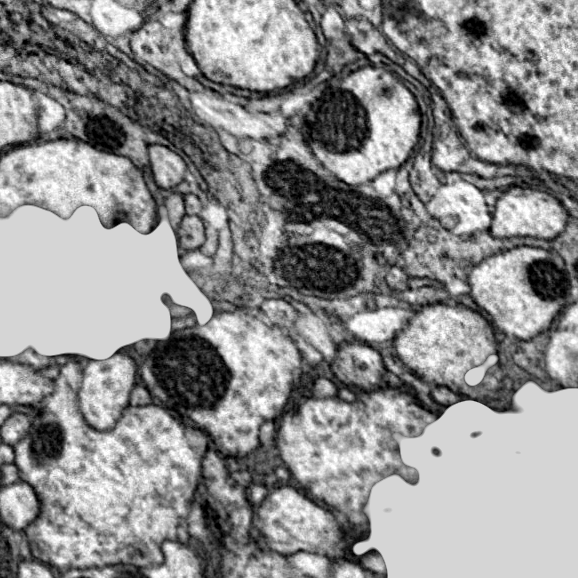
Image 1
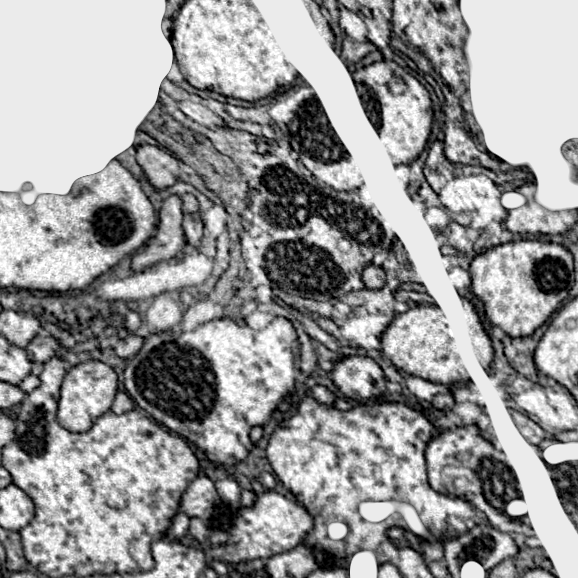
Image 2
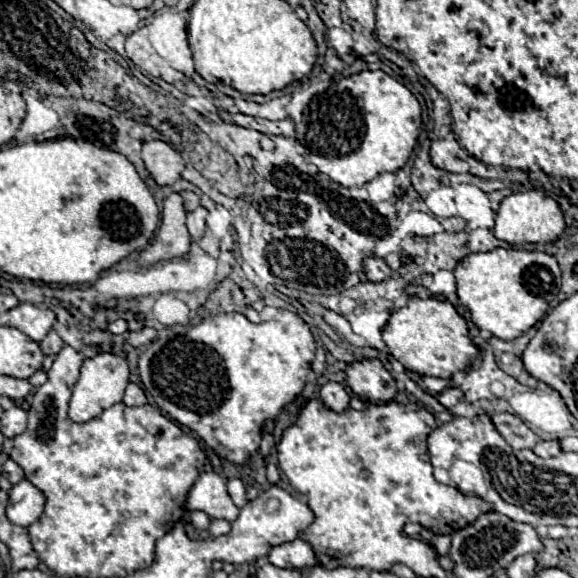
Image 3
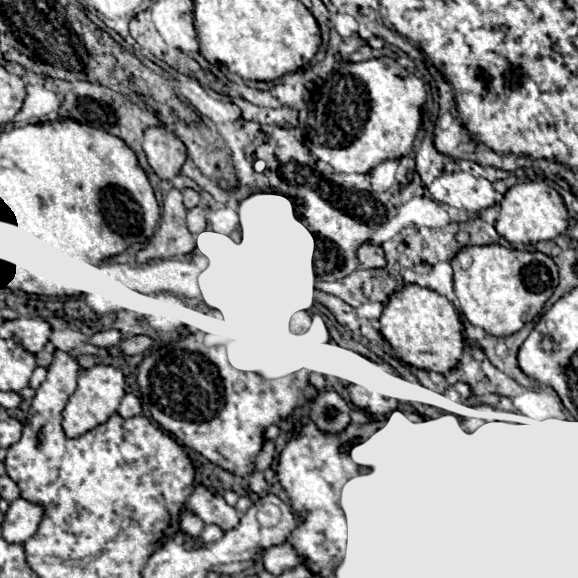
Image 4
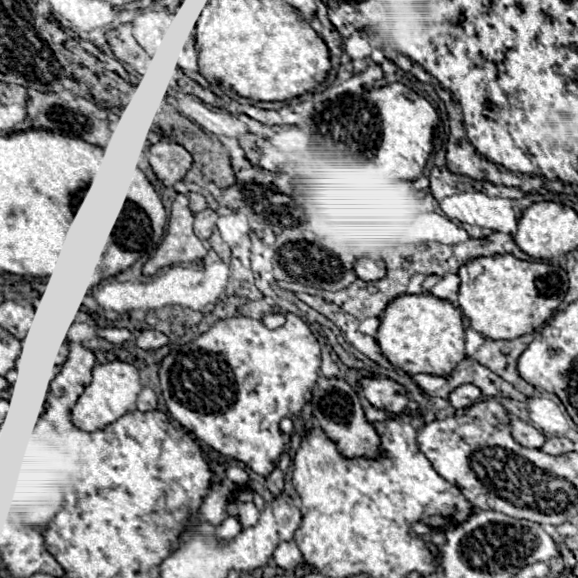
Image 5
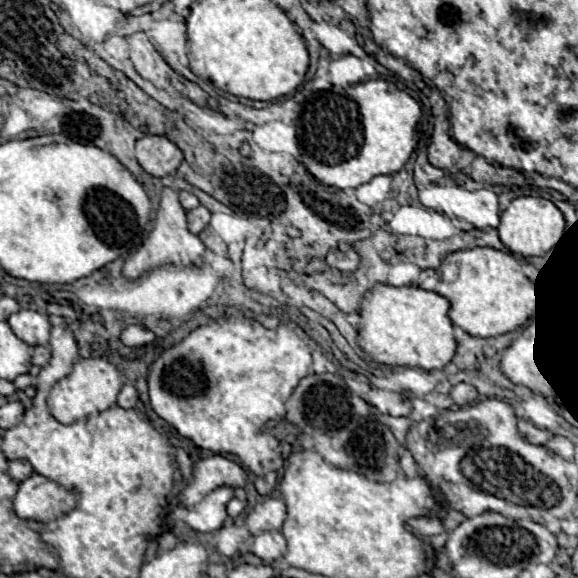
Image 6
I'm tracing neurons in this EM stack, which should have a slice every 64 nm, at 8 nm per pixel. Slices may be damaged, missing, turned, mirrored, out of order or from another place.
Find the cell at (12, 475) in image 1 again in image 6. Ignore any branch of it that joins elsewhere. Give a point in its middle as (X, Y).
(21, 470)

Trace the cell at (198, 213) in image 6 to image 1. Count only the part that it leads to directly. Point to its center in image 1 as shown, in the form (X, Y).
(191, 234)

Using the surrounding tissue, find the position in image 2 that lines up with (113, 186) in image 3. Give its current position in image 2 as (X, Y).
(104, 191)

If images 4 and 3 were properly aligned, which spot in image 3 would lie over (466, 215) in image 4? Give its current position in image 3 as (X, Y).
(463, 224)

